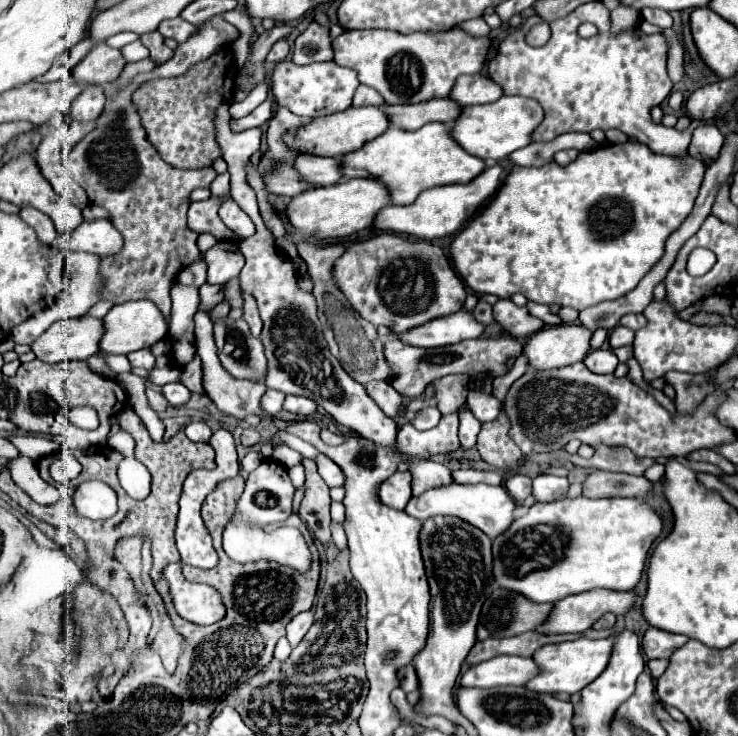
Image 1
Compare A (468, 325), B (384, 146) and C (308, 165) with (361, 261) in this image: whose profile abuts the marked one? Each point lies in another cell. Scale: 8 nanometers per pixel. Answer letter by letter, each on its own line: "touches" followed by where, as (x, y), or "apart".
A: touches (428, 320)
B: apart
C: apart

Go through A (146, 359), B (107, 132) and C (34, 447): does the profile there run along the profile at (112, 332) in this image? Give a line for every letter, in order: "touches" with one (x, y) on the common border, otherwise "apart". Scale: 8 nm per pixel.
A: touches (138, 349)
B: touches (147, 300)
C: apart

